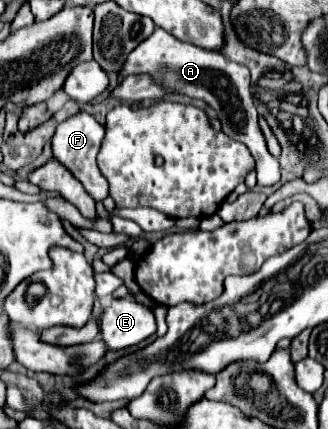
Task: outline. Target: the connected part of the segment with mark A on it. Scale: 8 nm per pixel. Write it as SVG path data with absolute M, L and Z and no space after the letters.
M156 28L150 38L140 42L126 58L126 62L120 68L122 76L128 74L150 74L156 76L156 80L164 80L168 88L176 88L176 94L184 94L190 98L202 98L208 106L212 106L218 112L218 118L222 122L222 132L230 138L242 142L248 146L256 160L256 174L258 174L258 186L272 186L280 180L280 168L278 160L270 156L264 136L258 126L258 112L254 108L252 92L250 92L250 72L246 66L236 64L214 50L204 50L188 42L180 42L170 32Z

